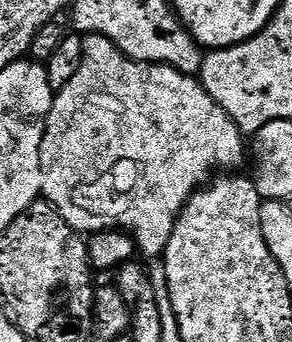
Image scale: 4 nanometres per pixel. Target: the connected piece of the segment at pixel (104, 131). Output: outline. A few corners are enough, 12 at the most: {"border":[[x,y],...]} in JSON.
{"border":[[82,37],[40,147],[79,235],[158,259],[248,141],[197,76]]}

